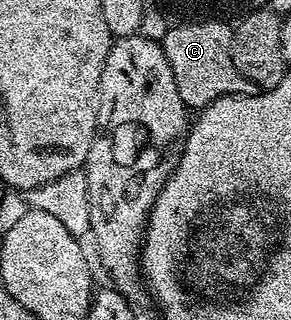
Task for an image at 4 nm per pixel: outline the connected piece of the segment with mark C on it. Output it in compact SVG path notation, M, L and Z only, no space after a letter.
M199 19L196 23L179 23L168 26L165 37L161 40L163 52L169 61L169 69L173 69L173 81L177 81L177 93L181 93L181 101L188 109L202 109L208 107L226 95L253 95L257 88L253 81L249 81L233 65L231 56L231 33L233 27L229 22L222 23L219 19Z

